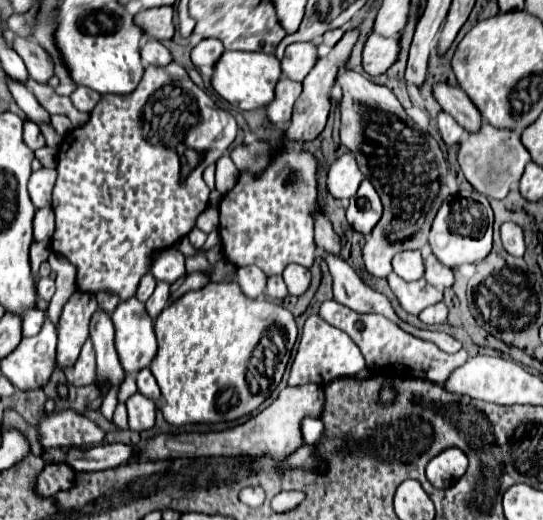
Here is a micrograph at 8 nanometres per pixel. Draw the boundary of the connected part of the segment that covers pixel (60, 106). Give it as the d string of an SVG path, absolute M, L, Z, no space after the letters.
M27 79L25 81L27 89L35 95L35 99L39 101L39 105L49 113L49 115L55 115L55 113L61 113L65 117L71 119L73 127L81 127L83 123L87 123L87 113L81 113L73 107L71 99L69 97L59 97L55 93L55 89L51 89L49 85L45 83L35 83L35 79Z

